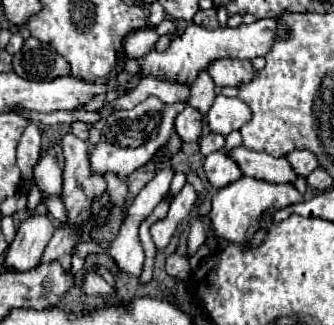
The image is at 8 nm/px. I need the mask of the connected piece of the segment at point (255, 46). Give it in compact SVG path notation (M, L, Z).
M258 19L252 25L240 25L236 29L214 29L208 31L196 23L190 23L182 35L178 35L164 53L150 51L146 55L146 63L142 63L142 73L152 77L162 77L174 83L192 83L200 69L206 69L210 61L220 57L236 57L236 59L254 59L266 55L276 39L276 19Z

